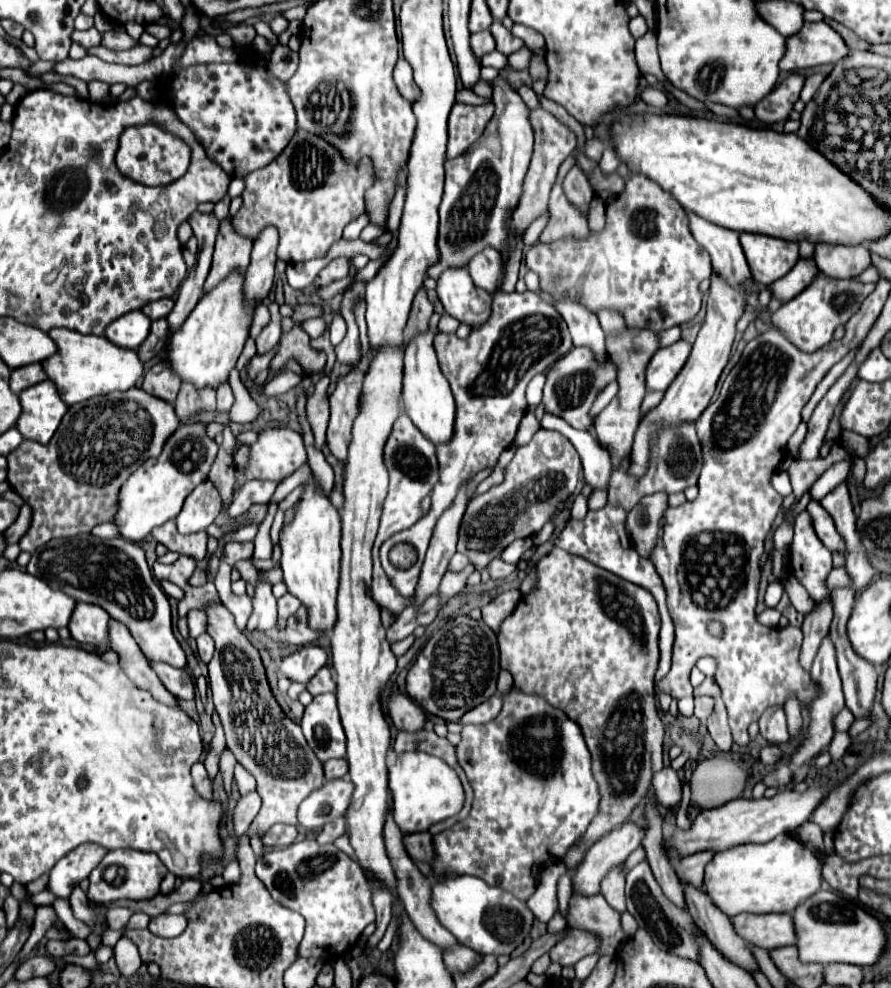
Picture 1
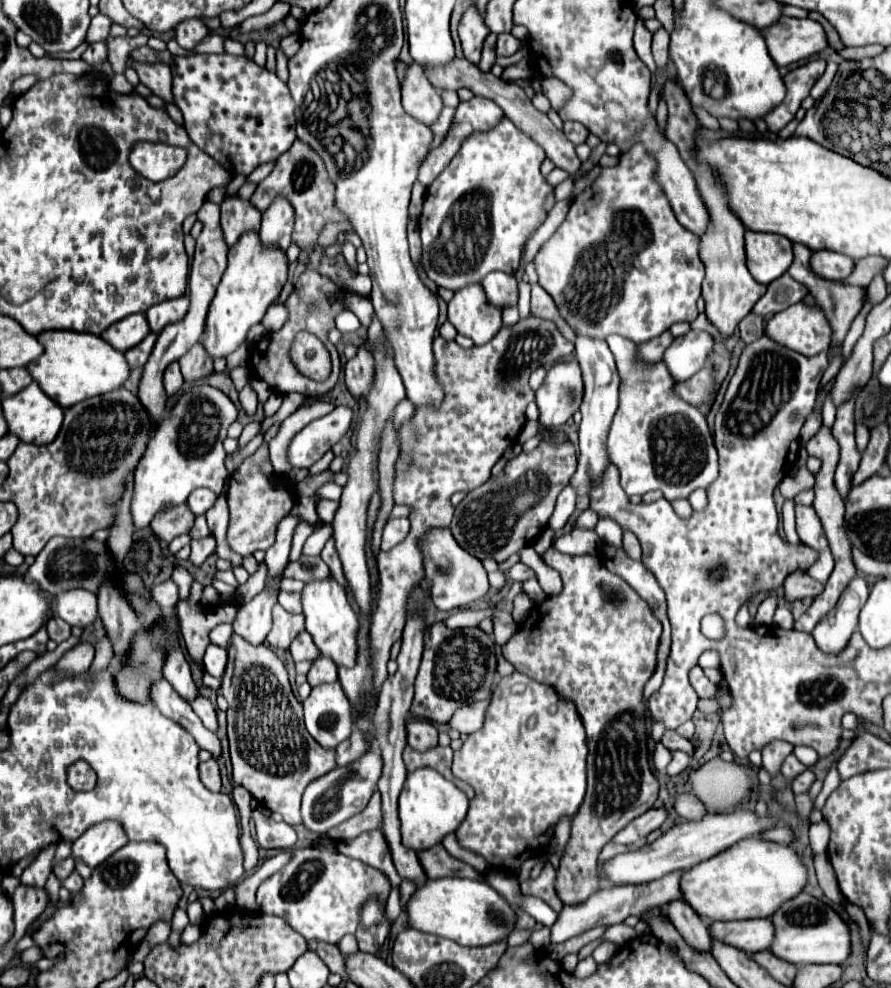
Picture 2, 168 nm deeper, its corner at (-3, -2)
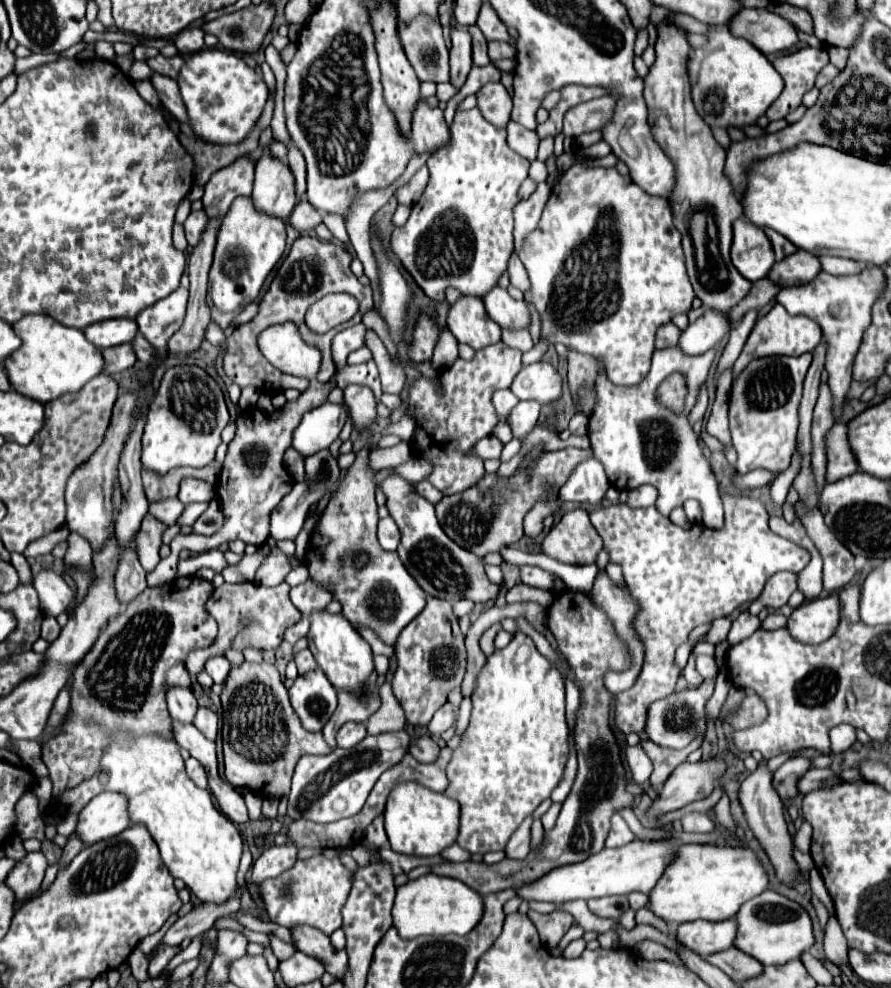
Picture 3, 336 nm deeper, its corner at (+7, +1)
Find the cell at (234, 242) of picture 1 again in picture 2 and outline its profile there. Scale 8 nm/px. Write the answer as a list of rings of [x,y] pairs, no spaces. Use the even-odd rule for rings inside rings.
[[[232,194],[220,204],[220,224],[228,246],[232,246],[246,230],[260,228],[260,212],[250,204],[250,200],[242,200],[238,194]]]

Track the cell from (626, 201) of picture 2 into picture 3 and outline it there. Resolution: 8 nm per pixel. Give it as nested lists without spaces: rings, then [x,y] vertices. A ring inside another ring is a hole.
[[[582,163],[570,167],[554,187],[538,227],[526,237],[520,261],[530,277],[526,301],[540,313],[544,337],[532,351],[522,355],[522,365],[540,361],[546,353],[546,343],[564,343],[578,353],[604,357],[608,379],[622,387],[638,385],[648,375],[656,329],[678,313],[690,313],[696,297],[688,281],[680,233],[672,223],[668,201],[648,197],[630,177],[620,175],[614,167],[584,169]]]

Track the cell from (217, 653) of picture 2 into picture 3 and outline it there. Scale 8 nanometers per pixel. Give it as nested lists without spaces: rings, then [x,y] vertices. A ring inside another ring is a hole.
[[[224,655],[210,657],[204,665],[204,671],[214,679],[214,683],[224,683],[224,677],[228,675],[228,669],[230,669],[230,663]]]

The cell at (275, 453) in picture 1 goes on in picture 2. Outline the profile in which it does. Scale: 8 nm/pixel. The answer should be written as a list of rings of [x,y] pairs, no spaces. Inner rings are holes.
[[[336,406],[328,416],[310,422],[300,430],[288,448],[288,460],[296,468],[310,468],[320,460],[352,426],[352,408]]]

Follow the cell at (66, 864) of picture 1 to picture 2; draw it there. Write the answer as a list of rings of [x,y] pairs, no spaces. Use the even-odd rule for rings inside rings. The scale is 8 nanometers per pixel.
[[[104,820],[102,824],[94,824],[94,828],[88,828],[78,840],[74,840],[72,856],[82,858],[90,868],[96,868],[126,842],[126,832],[122,832],[122,824],[118,824],[118,820]]]

